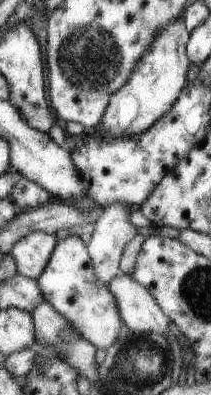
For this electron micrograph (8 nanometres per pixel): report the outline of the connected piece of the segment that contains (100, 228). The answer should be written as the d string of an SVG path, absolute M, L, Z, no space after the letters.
M116 201L102 208L99 217L93 222L94 228L87 248L92 258L95 275L103 285L107 286L107 282L111 281L116 273L120 273L118 260L120 260L124 244L137 234L136 227L128 219L130 214L130 204Z

